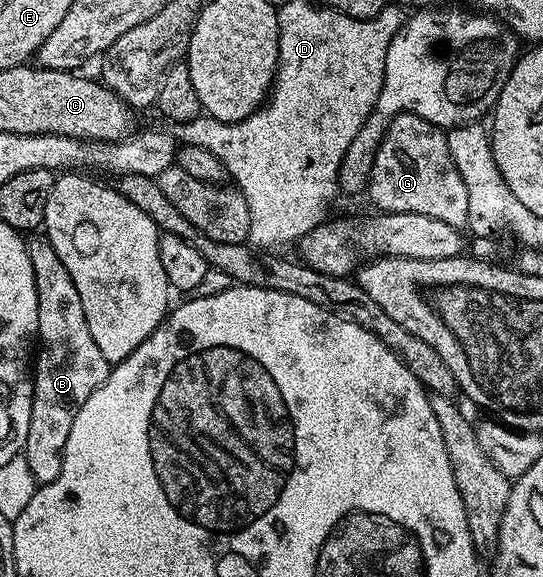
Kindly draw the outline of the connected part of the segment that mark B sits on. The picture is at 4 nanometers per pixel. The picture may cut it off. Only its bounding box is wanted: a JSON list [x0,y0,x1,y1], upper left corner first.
[23,234,111,485]

